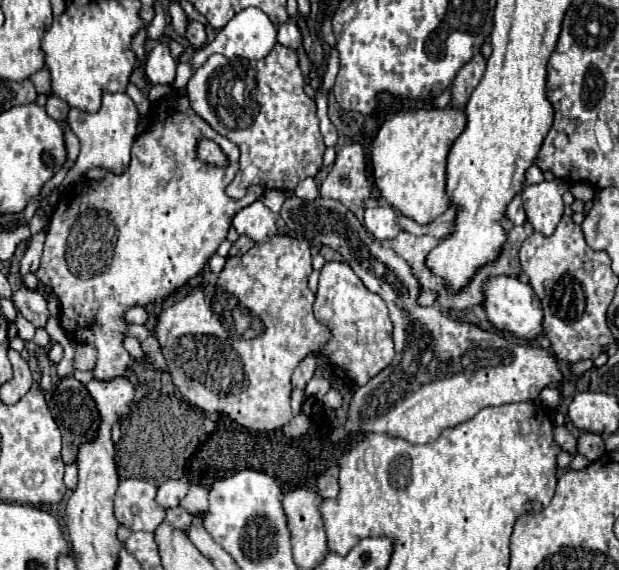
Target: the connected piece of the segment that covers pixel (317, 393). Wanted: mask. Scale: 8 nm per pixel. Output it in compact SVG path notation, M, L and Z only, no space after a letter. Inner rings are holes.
M314 377L314 379L308 383L308 387L306 387L306 395L316 397L316 399L322 399L328 391L330 391L328 381L326 381L326 379L316 379L316 377Z

